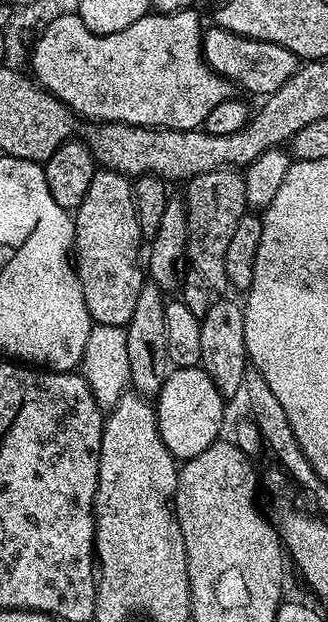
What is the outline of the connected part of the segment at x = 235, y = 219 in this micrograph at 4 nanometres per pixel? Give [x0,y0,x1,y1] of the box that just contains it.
[182,169,248,295]

